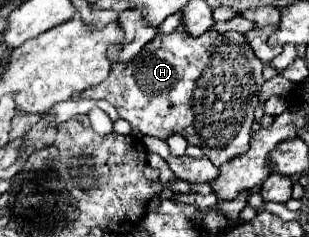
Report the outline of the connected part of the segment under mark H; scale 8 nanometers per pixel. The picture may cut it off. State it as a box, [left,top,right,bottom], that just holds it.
[82,24,264,166]

